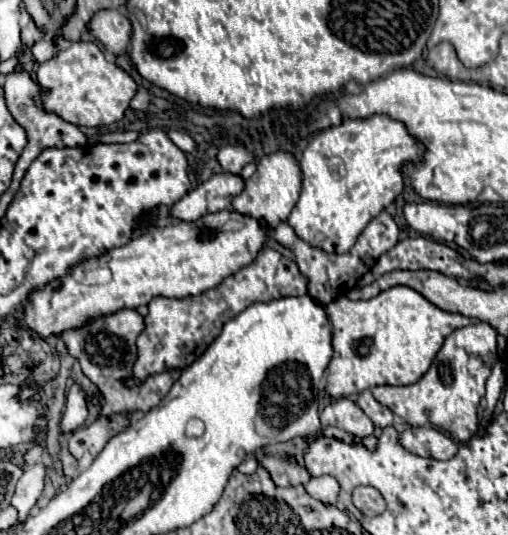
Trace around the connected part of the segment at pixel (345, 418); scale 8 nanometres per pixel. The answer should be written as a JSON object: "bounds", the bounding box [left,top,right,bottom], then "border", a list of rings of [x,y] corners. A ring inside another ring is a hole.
{"bounds":[321,398,373,436],"border":[[[339,398],[331,404],[327,404],[325,410],[321,412],[321,424],[337,426],[353,436],[371,436],[373,434],[373,422],[349,398]]]}

